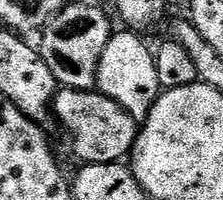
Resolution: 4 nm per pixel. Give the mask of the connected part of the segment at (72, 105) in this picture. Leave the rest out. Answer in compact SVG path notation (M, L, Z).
M61 87L53 98L51 113L54 118L57 116L58 123L69 132L78 162L87 165L116 165L132 154L139 122L107 95L88 89Z

